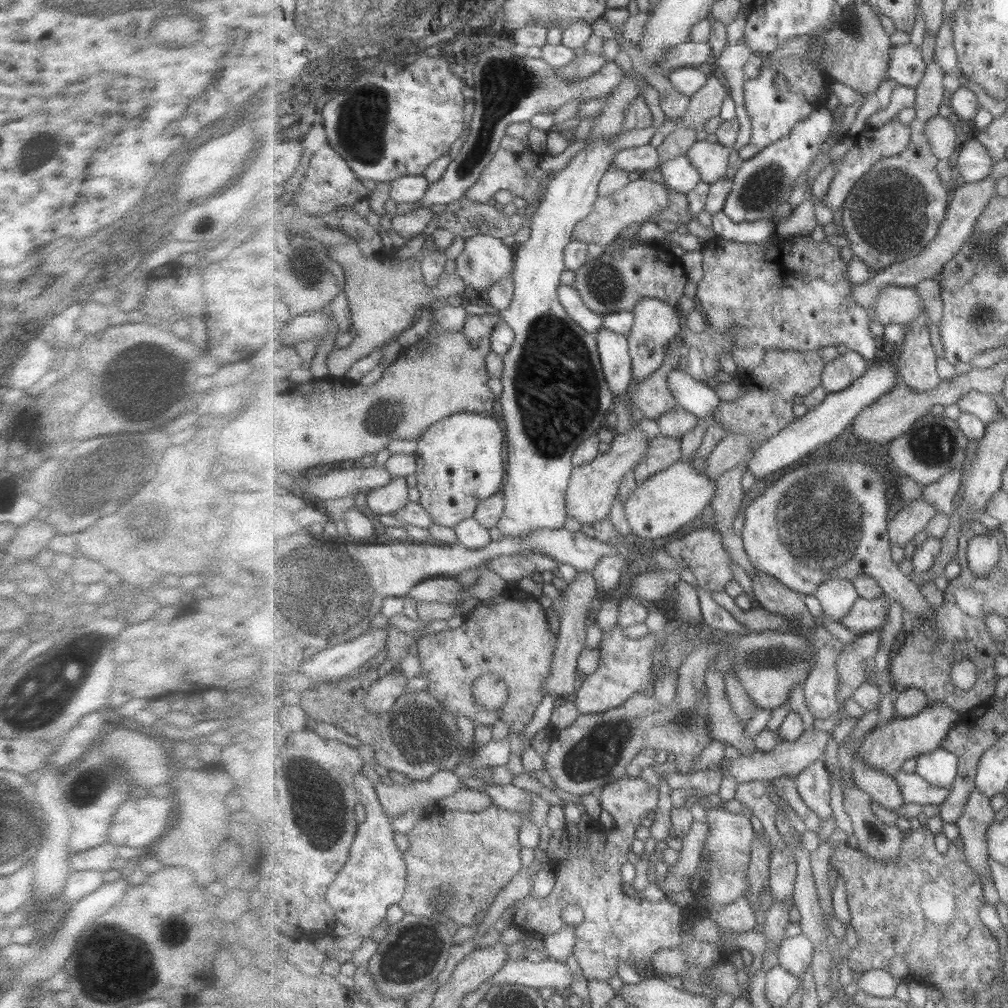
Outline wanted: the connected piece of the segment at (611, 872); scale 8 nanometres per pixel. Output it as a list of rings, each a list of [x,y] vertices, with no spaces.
[[[627,776],[609,783],[599,793],[601,807],[615,820],[614,828],[569,838],[569,855],[563,863],[558,863],[553,892],[541,899],[528,895],[523,900],[517,900],[510,907],[510,912],[513,914],[513,926],[522,932],[546,936],[568,925],[562,919],[562,910],[566,906],[580,906],[584,910],[585,920],[573,926],[576,930],[573,955],[589,980],[607,982],[613,976],[618,976],[619,965],[634,967],[643,961],[652,963],[655,954],[664,949],[679,952],[683,944],[682,926],[688,919],[688,912],[673,899],[648,902],[623,892],[621,866],[629,863],[629,855],[633,850],[631,846],[636,839],[635,828],[658,808],[658,785],[648,784],[642,777]]]

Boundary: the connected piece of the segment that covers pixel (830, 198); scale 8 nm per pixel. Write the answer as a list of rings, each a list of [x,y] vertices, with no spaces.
[[[895,117],[891,122],[884,124],[882,128],[870,129],[865,128],[855,137],[855,145],[844,155],[844,161],[840,162],[840,157],[833,163],[838,169],[834,175],[827,194],[824,197],[824,204],[836,211],[837,208],[844,206],[844,203],[852,194],[852,188],[865,176],[880,160],[889,157],[897,157],[902,152],[905,152],[910,147],[911,128],[899,122]]]

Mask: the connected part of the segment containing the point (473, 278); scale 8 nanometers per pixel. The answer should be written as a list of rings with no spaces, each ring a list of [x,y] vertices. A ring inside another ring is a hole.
[[[479,234],[466,239],[463,252],[455,259],[455,272],[465,286],[485,295],[496,282],[512,276],[515,255],[500,238]]]

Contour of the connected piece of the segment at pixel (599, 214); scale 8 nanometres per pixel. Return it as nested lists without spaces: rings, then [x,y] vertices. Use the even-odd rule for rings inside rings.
[[[639,177],[629,181],[625,188],[615,191],[609,196],[599,196],[589,216],[576,226],[574,238],[589,244],[597,244],[606,249],[615,238],[621,236],[621,232],[625,228],[638,222],[647,222],[651,216],[659,215],[664,208],[667,208],[670,201],[668,190],[669,188],[665,188],[663,184]]]

